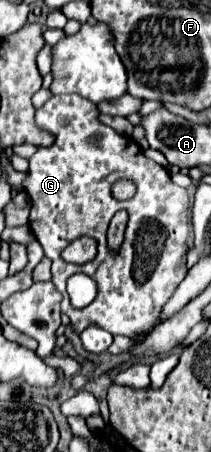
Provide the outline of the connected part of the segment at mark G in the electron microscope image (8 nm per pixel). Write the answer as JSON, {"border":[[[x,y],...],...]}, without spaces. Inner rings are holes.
{"border":[[[77,94],[51,96],[49,102],[37,110],[35,120],[41,128],[53,132],[57,140],[49,148],[37,148],[29,158],[23,190],[31,198],[29,228],[51,260],[51,282],[63,296],[61,312],[69,316],[75,334],[81,334],[89,326],[99,326],[113,336],[127,338],[151,334],[155,324],[161,322],[163,306],[187,274],[185,254],[191,232],[187,190],[175,186],[167,170],[149,160],[133,138],[121,136],[101,124],[95,104]],[[119,178],[129,178],[137,184],[137,194],[131,200],[119,202],[111,196],[111,186]],[[119,210],[129,214],[129,222],[123,244],[117,252],[111,252],[107,246],[107,228],[109,220]],[[81,236],[91,236],[99,242],[95,260],[81,266],[65,262],[61,252]],[[103,262],[105,270],[99,270]],[[79,272],[87,274],[97,284],[95,300],[81,310],[71,306],[65,292],[67,278]]]}

